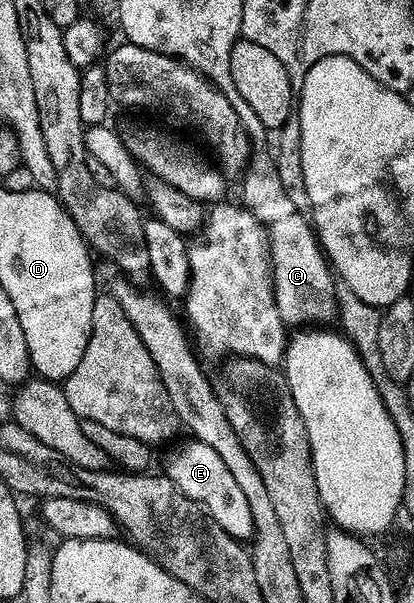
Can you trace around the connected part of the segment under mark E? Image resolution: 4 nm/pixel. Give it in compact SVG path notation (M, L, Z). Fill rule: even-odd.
M186 440L167 458L165 473L169 480L187 498L192 498L195 502L206 510L229 536L240 540L247 540L255 533L253 528L253 512L249 512L249 504L245 500L245 495L241 493L241 487L237 485L237 480L233 480L233 472L225 468L225 460L209 448L209 444Z

